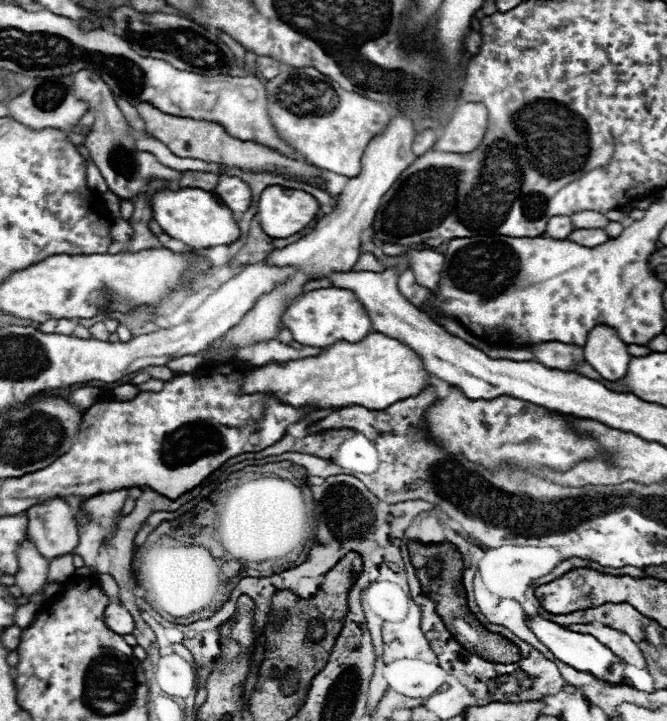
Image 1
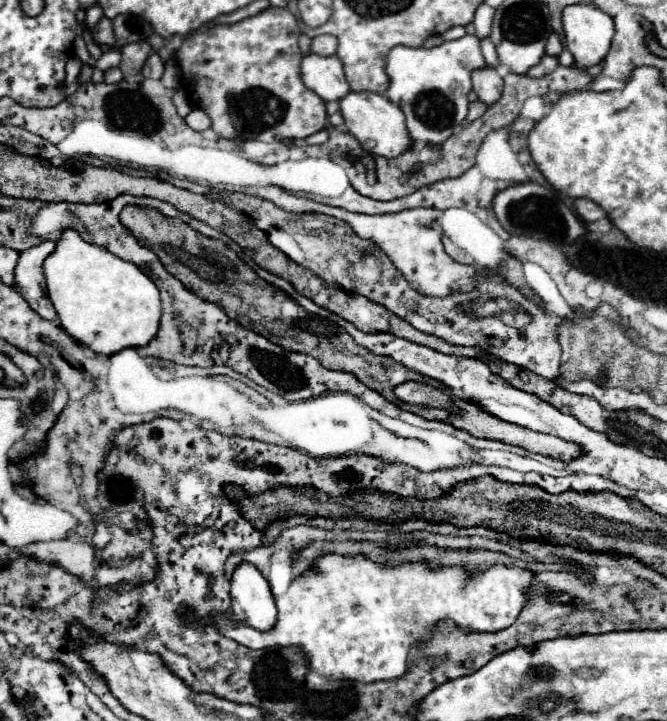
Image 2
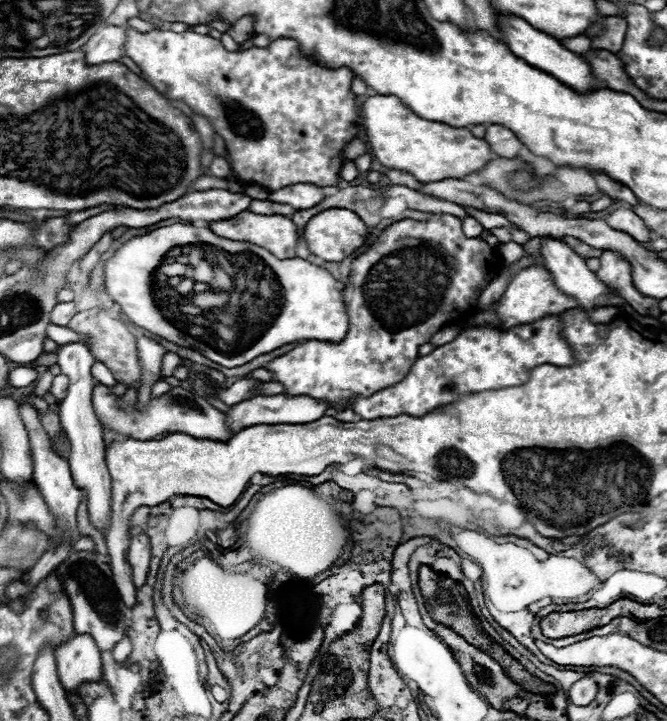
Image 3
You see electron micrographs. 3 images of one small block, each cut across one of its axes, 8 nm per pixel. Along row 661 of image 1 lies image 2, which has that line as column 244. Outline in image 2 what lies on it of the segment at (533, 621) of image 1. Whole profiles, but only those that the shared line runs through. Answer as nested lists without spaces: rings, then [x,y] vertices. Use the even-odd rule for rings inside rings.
[[[240,562],[234,568],[230,582],[232,612],[240,622],[256,630],[270,630],[276,624],[276,604],[262,572],[250,562]]]

